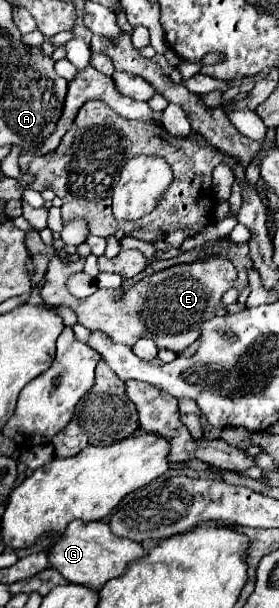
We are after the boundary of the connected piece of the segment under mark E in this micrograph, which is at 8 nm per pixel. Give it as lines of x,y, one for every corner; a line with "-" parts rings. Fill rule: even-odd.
57,256
51,258
47,280
41,288
41,296
47,304
69,306
77,314
79,324
87,326
89,330
105,332
117,344
133,346
141,338
153,338
157,348
173,350
175,354
187,350
201,336
201,324
205,320
227,314
227,306
223,304
221,296
233,286
237,278
237,270
229,260
223,256
211,256
211,260
179,264
155,272
129,288
97,290
97,294
79,300
69,294
67,278
82,272
86,259
81,257
73,262
73,258
75,256
69,256
67,262
59,260

